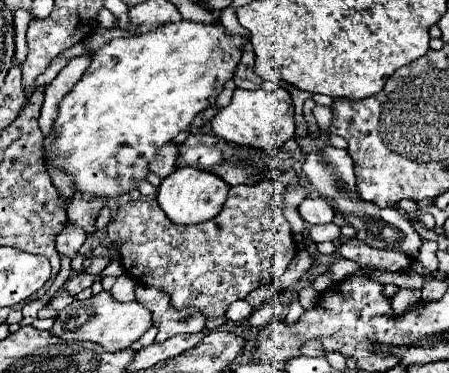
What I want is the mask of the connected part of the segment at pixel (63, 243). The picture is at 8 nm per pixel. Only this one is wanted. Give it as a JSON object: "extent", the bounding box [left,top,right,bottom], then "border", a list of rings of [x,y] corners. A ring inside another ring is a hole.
{"extent":[56,224,86,260],"border":[[[66,224],[56,238],[56,250],[60,252],[60,256],[68,256],[72,260],[84,242],[86,242],[86,234],[80,228]]]}

